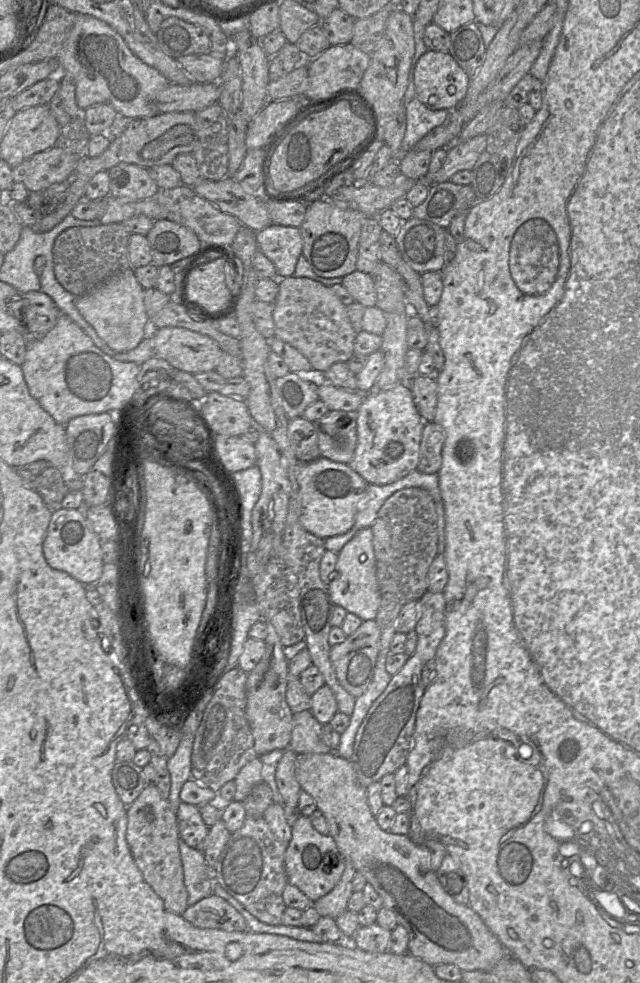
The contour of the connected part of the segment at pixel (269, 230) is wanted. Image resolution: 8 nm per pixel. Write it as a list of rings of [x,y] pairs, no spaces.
[[[272,223],[256,232],[256,242],[258,250],[275,266],[277,279],[293,276],[303,246],[299,227]]]

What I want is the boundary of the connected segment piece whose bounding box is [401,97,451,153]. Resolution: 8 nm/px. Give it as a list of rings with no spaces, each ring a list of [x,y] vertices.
[[[416,97],[406,106],[406,131],[401,143],[402,153],[406,153],[431,130],[442,125],[451,110],[430,110]]]

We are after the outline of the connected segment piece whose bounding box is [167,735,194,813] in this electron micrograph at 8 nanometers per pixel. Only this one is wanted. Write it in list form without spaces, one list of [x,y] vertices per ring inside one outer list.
[[[183,736],[174,755],[167,760],[171,787],[169,802],[176,813],[180,803],[180,791],[184,783],[191,778],[191,753],[194,736]]]

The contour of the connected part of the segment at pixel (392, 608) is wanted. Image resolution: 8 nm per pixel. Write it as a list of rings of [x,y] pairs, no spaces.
[[[421,487],[396,491],[382,505],[371,528],[380,590],[380,606],[375,618],[380,628],[379,651],[388,656],[402,607],[410,601],[419,601],[428,591],[429,567],[438,555],[438,520],[434,499],[428,490]]]

